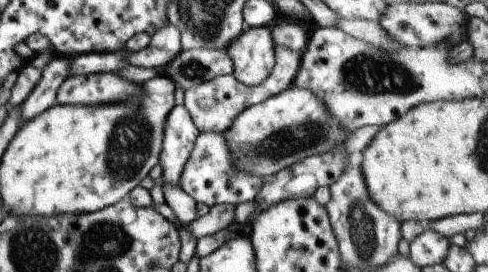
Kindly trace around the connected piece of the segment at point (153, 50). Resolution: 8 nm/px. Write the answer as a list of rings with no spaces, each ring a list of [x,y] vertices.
[[[166,22],[150,37],[149,47],[128,49],[123,61],[138,68],[160,70],[182,51],[181,32],[172,23]]]

